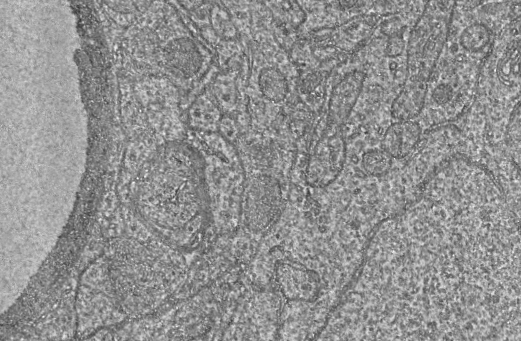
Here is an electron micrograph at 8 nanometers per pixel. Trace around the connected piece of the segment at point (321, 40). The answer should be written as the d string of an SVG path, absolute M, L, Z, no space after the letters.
M355 17L335 28L317 30L308 38L313 48L335 47L340 53L351 53L370 36L372 28L363 17Z

